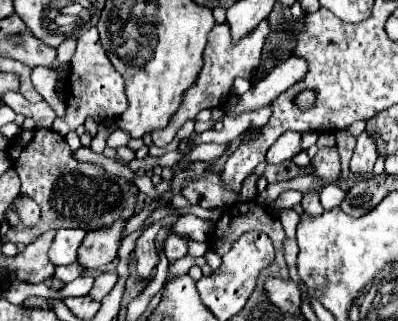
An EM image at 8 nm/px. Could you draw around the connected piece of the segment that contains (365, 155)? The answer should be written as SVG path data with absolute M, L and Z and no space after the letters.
M362 131L356 137L356 147L354 147L354 155L350 161L350 169L354 175L370 175L372 167L376 163L376 143L372 141L372 137L368 135L368 131Z

